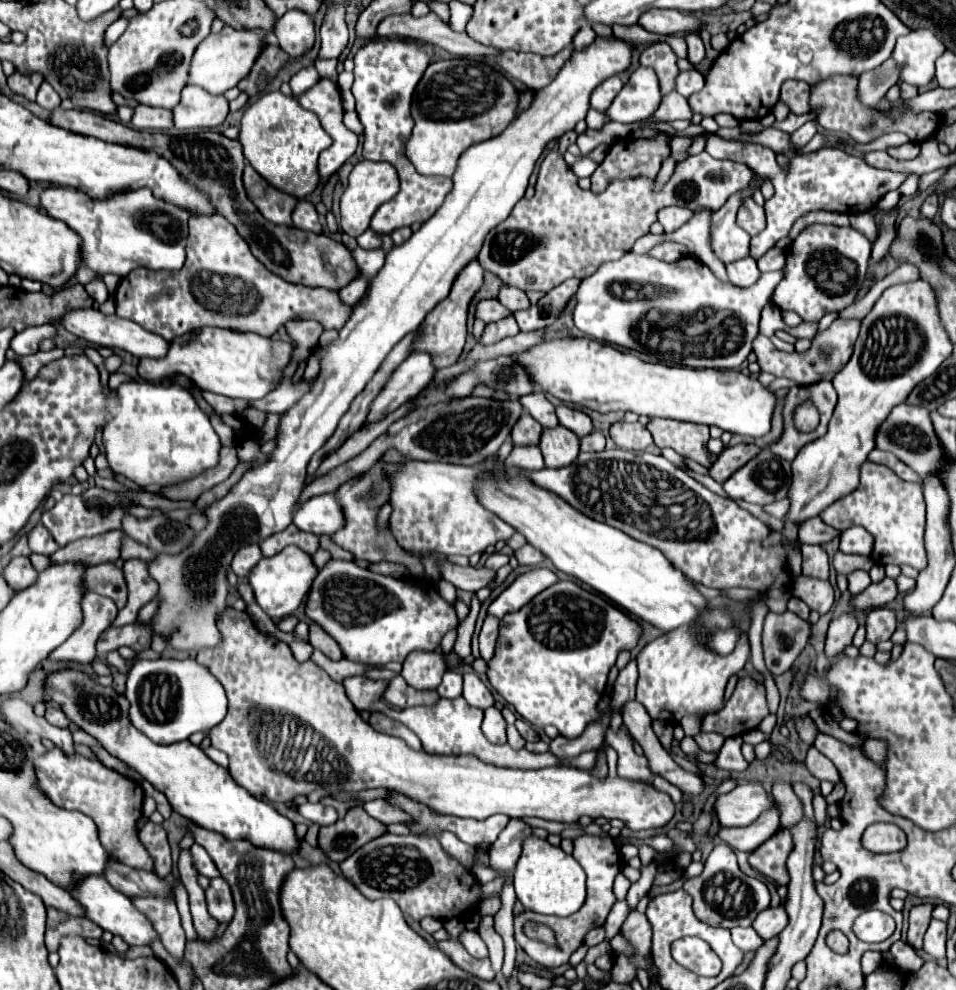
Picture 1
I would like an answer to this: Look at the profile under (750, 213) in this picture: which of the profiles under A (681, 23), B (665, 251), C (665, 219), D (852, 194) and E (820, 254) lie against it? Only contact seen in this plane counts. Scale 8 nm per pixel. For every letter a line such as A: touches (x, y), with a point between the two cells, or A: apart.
A: apart
B: apart
C: apart
D: touches (765, 222)
E: apart

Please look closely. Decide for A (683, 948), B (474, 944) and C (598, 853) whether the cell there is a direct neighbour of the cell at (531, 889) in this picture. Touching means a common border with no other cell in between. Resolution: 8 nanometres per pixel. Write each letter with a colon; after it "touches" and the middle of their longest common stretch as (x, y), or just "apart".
A: apart
B: apart
C: touches (579, 907)

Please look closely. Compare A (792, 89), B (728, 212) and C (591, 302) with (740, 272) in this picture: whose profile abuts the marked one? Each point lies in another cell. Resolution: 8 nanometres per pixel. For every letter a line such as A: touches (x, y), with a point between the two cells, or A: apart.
A: apart
B: touches (737, 259)
C: touches (744, 286)

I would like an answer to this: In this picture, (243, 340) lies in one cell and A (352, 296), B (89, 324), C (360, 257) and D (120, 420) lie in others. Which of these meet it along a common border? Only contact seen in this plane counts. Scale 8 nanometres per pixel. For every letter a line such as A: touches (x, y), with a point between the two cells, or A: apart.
A: apart
B: touches (157, 357)
C: apart
D: touches (150, 380)

